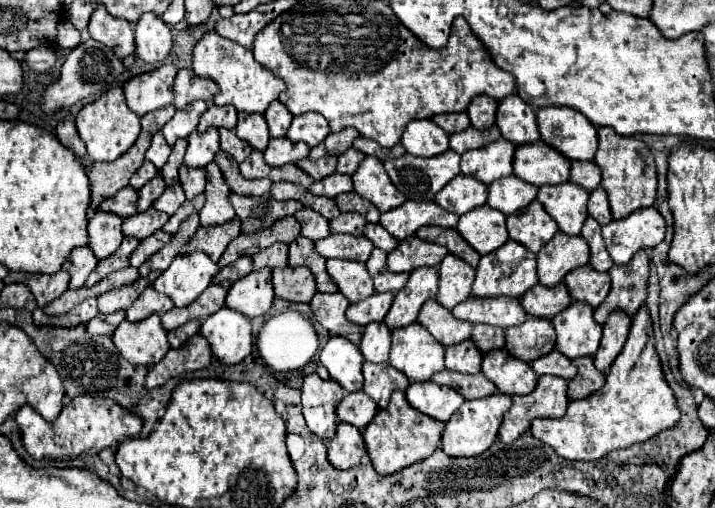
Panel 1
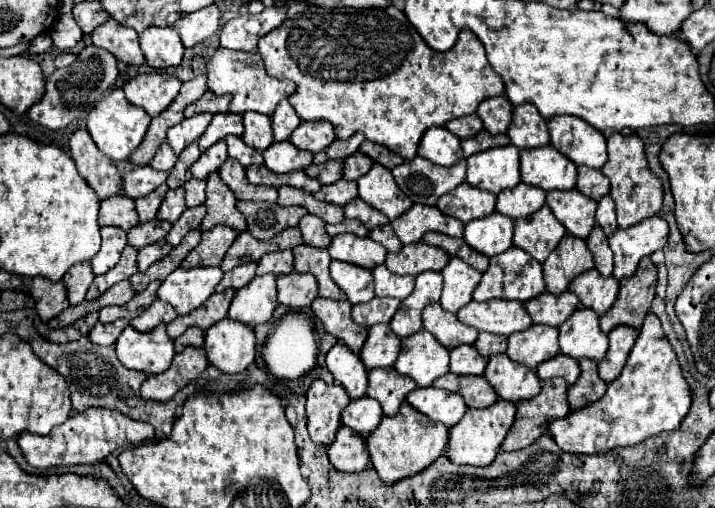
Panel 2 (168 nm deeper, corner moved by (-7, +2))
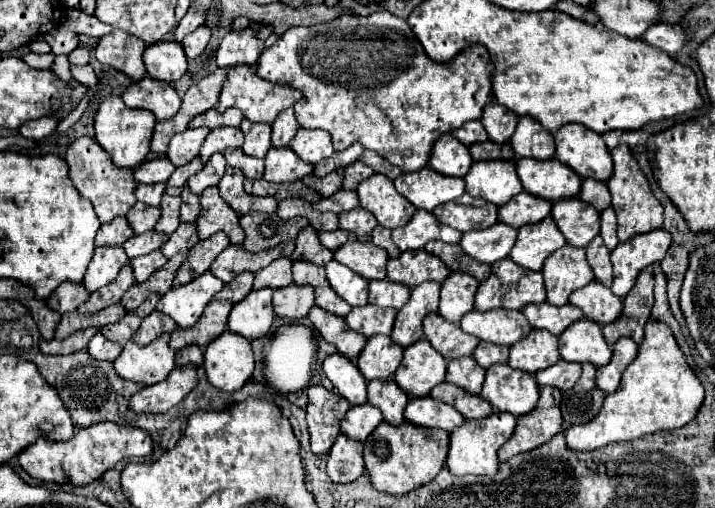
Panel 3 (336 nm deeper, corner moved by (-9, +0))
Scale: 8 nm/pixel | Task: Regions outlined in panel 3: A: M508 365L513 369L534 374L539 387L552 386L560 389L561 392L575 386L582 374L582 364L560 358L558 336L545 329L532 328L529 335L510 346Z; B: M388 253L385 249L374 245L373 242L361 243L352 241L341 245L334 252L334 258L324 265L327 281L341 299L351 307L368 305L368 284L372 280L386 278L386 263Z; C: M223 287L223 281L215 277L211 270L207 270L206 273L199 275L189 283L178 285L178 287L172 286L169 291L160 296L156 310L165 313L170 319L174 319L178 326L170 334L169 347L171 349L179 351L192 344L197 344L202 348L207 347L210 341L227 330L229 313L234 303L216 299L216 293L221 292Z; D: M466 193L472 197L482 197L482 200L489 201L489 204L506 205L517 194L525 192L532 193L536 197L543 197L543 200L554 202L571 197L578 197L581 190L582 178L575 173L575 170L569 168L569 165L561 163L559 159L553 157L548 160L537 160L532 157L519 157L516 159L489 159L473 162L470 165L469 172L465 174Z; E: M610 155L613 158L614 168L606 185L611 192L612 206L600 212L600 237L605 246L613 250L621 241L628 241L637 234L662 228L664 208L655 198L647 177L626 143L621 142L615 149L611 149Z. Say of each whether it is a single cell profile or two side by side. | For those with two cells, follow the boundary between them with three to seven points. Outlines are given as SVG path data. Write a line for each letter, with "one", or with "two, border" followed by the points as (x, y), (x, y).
A: two, border (559, 357), (552, 365), (533, 373)
B: two, border (333, 258), (348, 266), (368, 281)
C: two, border (214, 296), (204, 307), (203, 312), (194, 324), (185, 328), (178, 328)
D: two, border (516, 159), (516, 174), (524, 189)
E: two, border (612, 206), (616, 217), (615, 233), (619, 241)

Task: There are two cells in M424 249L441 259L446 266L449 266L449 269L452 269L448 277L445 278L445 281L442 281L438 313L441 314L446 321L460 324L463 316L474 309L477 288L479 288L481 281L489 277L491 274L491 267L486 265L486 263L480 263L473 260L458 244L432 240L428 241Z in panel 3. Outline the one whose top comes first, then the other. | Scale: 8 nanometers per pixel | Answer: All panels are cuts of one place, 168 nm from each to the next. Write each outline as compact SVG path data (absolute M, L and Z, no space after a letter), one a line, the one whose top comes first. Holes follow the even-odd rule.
M439 240L428 241L425 251L441 259L449 269L463 271L473 275L477 281L484 281L491 274L491 267L486 263L476 262L458 244L444 243Z
M451 270L442 281L438 313L446 321L460 324L461 319L474 309L475 295L480 281L463 271Z

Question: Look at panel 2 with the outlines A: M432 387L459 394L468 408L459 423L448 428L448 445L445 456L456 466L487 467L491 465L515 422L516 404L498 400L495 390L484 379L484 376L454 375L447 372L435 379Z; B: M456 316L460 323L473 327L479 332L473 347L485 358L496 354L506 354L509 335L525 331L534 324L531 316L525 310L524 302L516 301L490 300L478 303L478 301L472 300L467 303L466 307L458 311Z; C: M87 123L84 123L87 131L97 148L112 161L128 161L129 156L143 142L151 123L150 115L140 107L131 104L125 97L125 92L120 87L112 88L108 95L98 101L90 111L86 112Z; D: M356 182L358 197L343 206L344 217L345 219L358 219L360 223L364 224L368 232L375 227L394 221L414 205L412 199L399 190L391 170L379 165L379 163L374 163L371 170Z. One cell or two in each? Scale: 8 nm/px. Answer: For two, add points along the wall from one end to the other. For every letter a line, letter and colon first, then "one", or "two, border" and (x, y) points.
A: two, border (498, 400), (484, 408), (468, 408)
B: two, border (479, 332), (486, 331), (502, 334), (507, 338)
C: one
D: two, border (358, 197), (380, 210), (390, 220)

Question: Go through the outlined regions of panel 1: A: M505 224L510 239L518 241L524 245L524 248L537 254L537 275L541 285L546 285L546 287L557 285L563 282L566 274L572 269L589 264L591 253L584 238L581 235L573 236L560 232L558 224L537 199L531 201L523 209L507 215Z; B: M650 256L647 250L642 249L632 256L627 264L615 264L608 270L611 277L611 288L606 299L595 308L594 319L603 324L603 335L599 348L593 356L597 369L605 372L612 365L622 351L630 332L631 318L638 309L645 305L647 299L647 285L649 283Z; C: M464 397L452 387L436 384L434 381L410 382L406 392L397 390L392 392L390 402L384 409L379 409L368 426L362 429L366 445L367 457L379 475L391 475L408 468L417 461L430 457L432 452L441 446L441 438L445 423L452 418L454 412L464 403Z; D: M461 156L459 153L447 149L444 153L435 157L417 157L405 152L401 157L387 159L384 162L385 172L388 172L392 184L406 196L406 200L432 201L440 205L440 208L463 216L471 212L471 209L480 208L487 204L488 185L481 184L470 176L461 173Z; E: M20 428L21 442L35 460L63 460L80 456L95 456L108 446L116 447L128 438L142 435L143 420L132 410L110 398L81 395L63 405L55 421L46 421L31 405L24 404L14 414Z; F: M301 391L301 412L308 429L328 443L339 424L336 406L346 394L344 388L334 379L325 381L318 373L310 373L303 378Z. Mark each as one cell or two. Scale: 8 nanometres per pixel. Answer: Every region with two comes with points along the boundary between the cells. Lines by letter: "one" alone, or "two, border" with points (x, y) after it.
A: two, border (559, 230), (547, 242), (537, 254)
B: two, border (630, 318), (620, 308), (616, 308), (603, 323)
C: two, border (405, 392), (405, 398), (414, 408), (425, 415), (436, 418), (444, 424)
D: two, border (460, 173), (456, 174), (434, 196), (434, 199)
E: one
F: one

